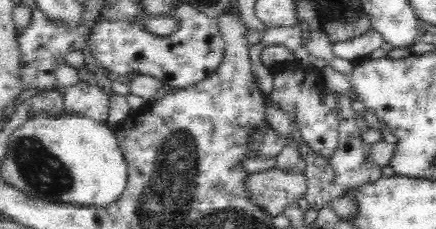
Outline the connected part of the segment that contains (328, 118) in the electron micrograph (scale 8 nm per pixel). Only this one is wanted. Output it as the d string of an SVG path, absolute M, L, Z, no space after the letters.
M296 59L289 64L276 64L275 67L277 73L285 76L283 80L285 86L281 92L270 93L270 103L273 103L277 109L284 110L291 121L297 122L301 135L303 135L303 141L311 150L328 159L338 146L339 124L335 111L328 108L323 102L326 89L320 72L321 68L308 67Z

